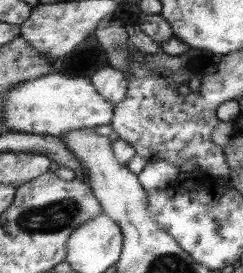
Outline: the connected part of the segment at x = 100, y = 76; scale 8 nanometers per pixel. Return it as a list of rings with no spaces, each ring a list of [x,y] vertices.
[[[110,66],[99,68],[90,79],[96,92],[113,106],[123,102],[127,94],[127,79],[119,70]]]

